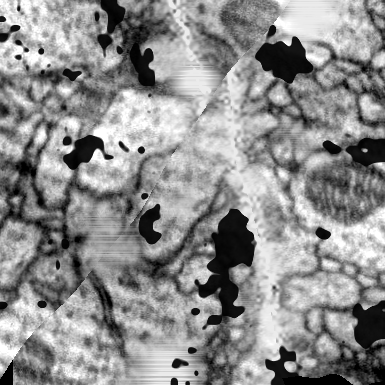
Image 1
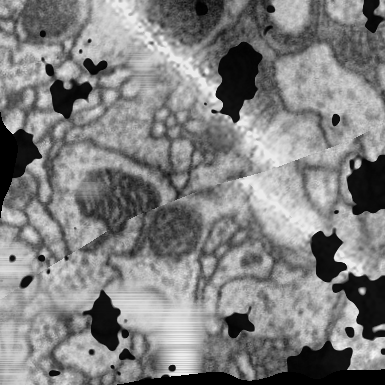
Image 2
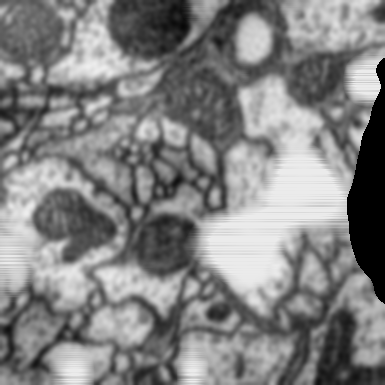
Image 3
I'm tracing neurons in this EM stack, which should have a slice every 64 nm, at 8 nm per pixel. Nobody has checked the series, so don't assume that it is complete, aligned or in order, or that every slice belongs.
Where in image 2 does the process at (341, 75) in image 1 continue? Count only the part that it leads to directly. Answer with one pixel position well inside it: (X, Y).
(131, 88)

